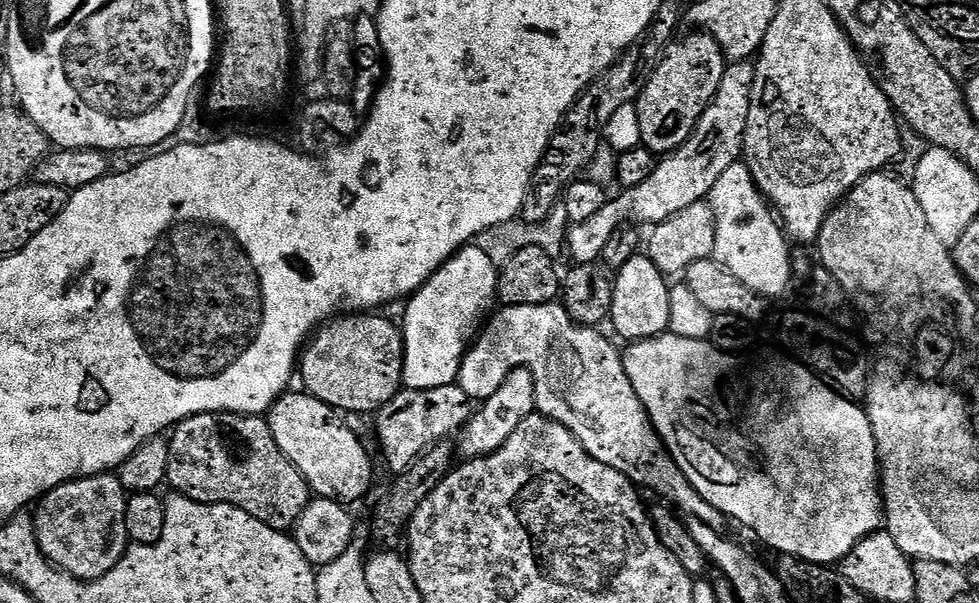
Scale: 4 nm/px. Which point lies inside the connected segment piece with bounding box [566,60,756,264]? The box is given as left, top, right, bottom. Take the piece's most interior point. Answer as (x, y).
(684, 177)

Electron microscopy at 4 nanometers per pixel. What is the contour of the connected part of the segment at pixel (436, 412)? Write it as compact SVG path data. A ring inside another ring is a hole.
M459 383L450 386L438 386L434 390L401 390L388 405L375 413L376 436L380 439L380 452L384 455L384 460L388 463L388 468L392 474L405 472L411 464L419 460L433 444L437 441L459 433L464 425L473 416L474 404L468 399L464 391L460 389Z

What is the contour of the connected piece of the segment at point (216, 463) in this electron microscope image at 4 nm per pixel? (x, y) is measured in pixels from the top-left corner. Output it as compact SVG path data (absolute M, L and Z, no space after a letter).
M207 412L206 414L191 416L171 429L168 445L170 446L170 462L168 463L167 483L172 484L171 491L173 493L188 496L199 504L229 504L235 508L241 508L246 510L246 514L258 518L258 522L270 526L275 532L287 533L289 530L295 529L298 518L306 510L310 499L310 489L306 478L302 478L302 474L293 466L290 458L286 458L286 454L282 454L282 450L278 450L278 442L274 442L274 434L263 415L243 416L237 412Z

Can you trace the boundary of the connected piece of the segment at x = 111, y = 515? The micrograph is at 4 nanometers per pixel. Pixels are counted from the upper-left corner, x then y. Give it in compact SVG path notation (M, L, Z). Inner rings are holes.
M116 474L84 476L41 496L34 508L34 523L36 541L44 557L79 580L105 576L130 547L126 530L129 497Z

